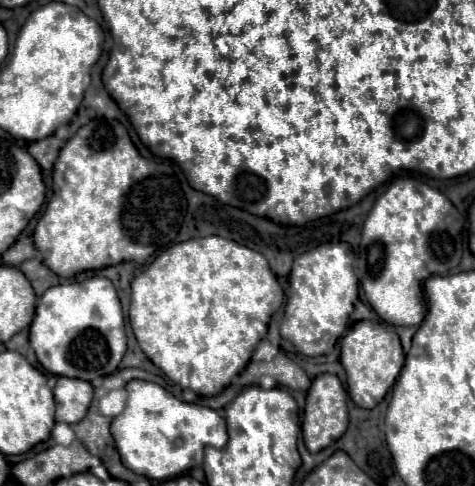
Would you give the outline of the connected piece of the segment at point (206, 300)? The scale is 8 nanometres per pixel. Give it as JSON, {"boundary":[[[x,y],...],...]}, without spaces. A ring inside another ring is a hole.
{"boundary":[[[219,236],[193,238],[161,252],[131,284],[129,320],[135,338],[149,360],[175,384],[201,396],[219,394],[239,374],[259,340],[267,334],[271,314],[284,303],[285,294],[263,254]]]}

